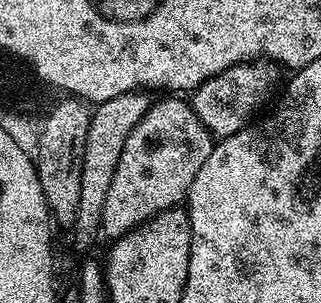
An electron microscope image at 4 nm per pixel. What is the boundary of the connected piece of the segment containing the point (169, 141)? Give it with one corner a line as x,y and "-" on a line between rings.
160,97
157,101
149,102
148,108
144,116
138,121
138,125
134,125
134,129
130,129
130,137
126,137
126,145
122,145
122,157
118,157
118,169
114,169
114,177
110,181
110,189
106,192
106,201
102,204
102,221
100,222
100,231
102,235
108,238
108,241
121,239
128,231
133,231
135,227
141,227
147,219
153,219
159,211
165,211
171,207
183,204
188,198
188,190
194,181
194,177
198,177
198,169
202,169
202,165
206,162
206,157
210,157
214,146
214,136
208,131
206,125
202,123
198,115
192,108
191,102
184,97

